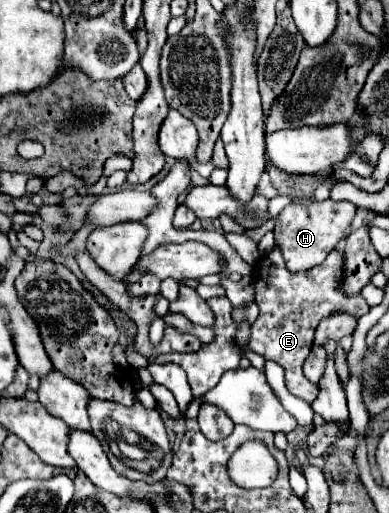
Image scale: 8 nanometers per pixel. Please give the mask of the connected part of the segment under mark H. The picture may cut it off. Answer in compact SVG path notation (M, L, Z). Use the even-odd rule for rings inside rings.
M325 199L311 205L287 205L275 219L275 239L283 251L289 271L305 271L313 265L325 261L325 257L335 249L339 239L345 235L345 229L351 225L357 213L357 205L351 201L333 201Z

